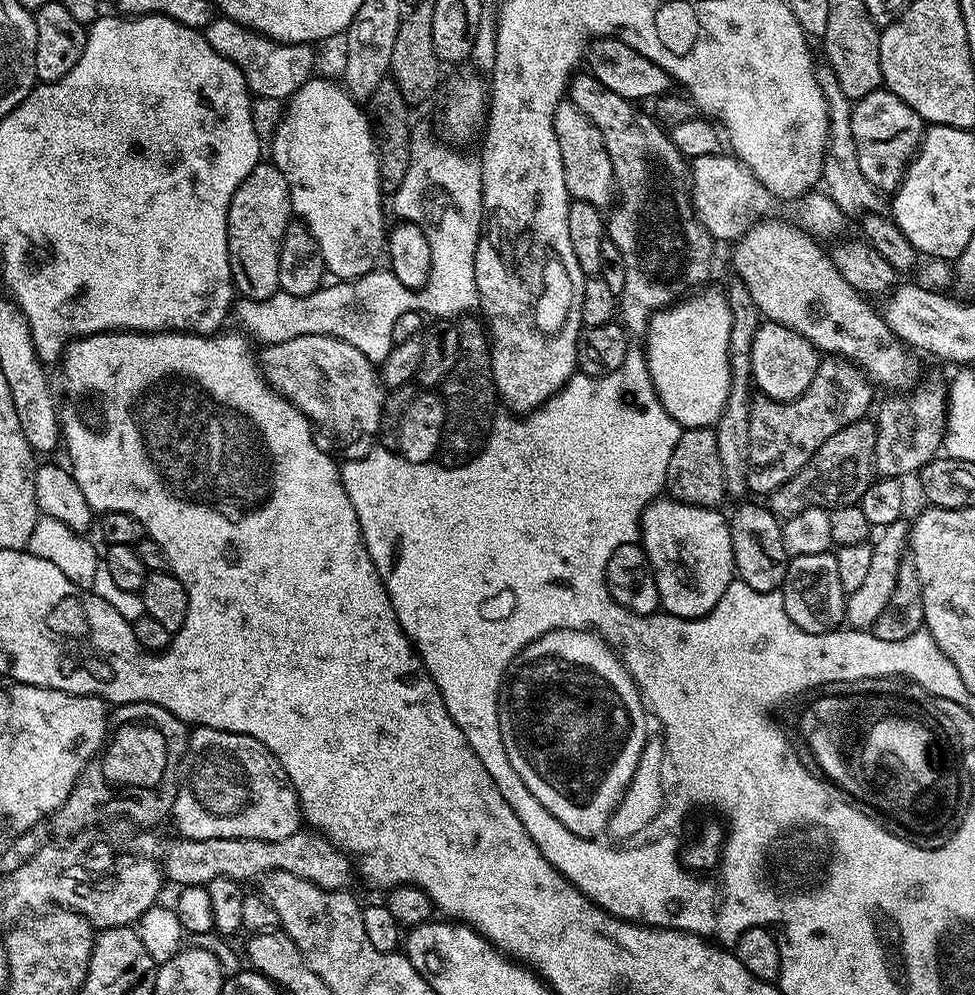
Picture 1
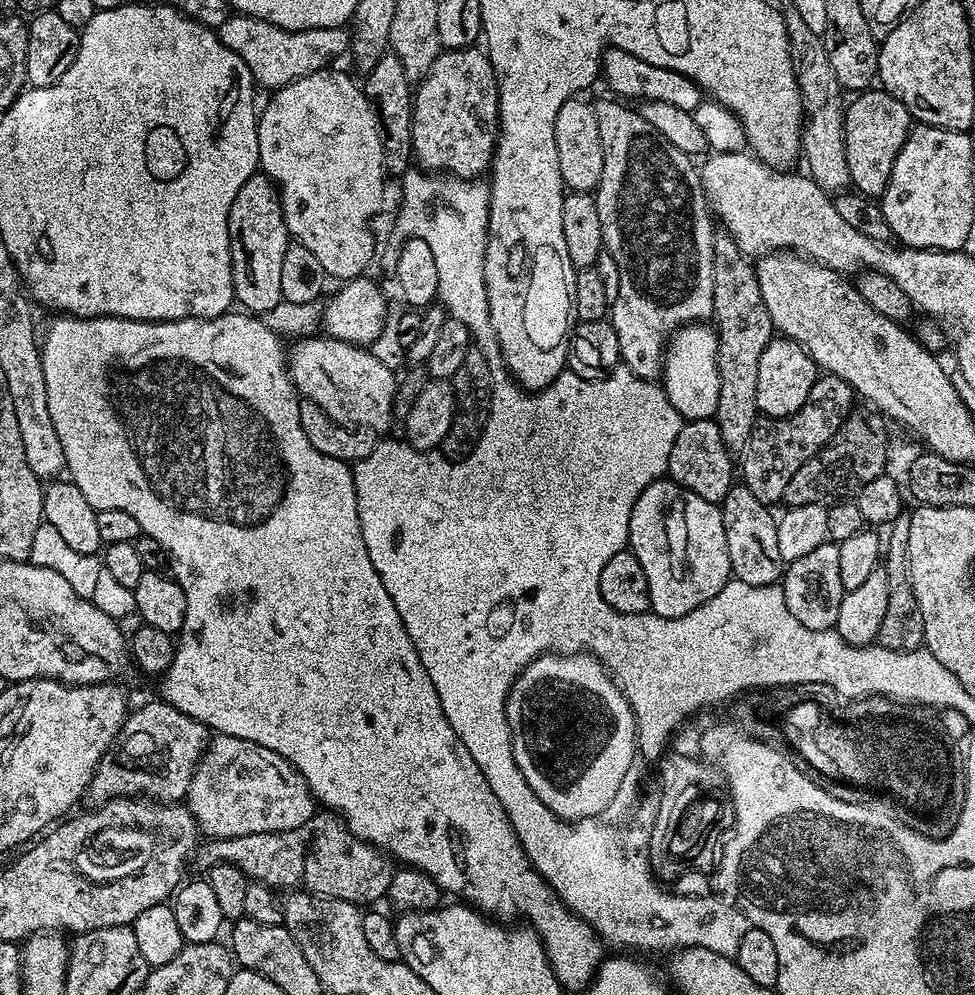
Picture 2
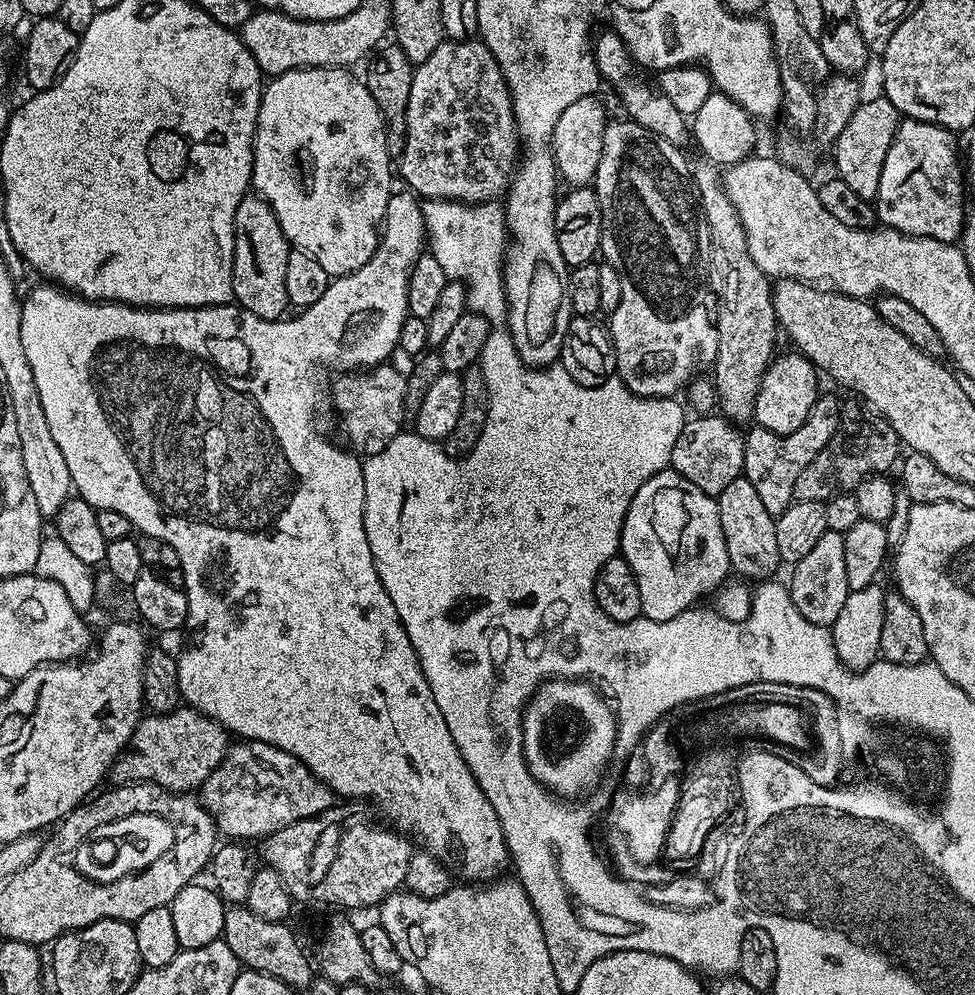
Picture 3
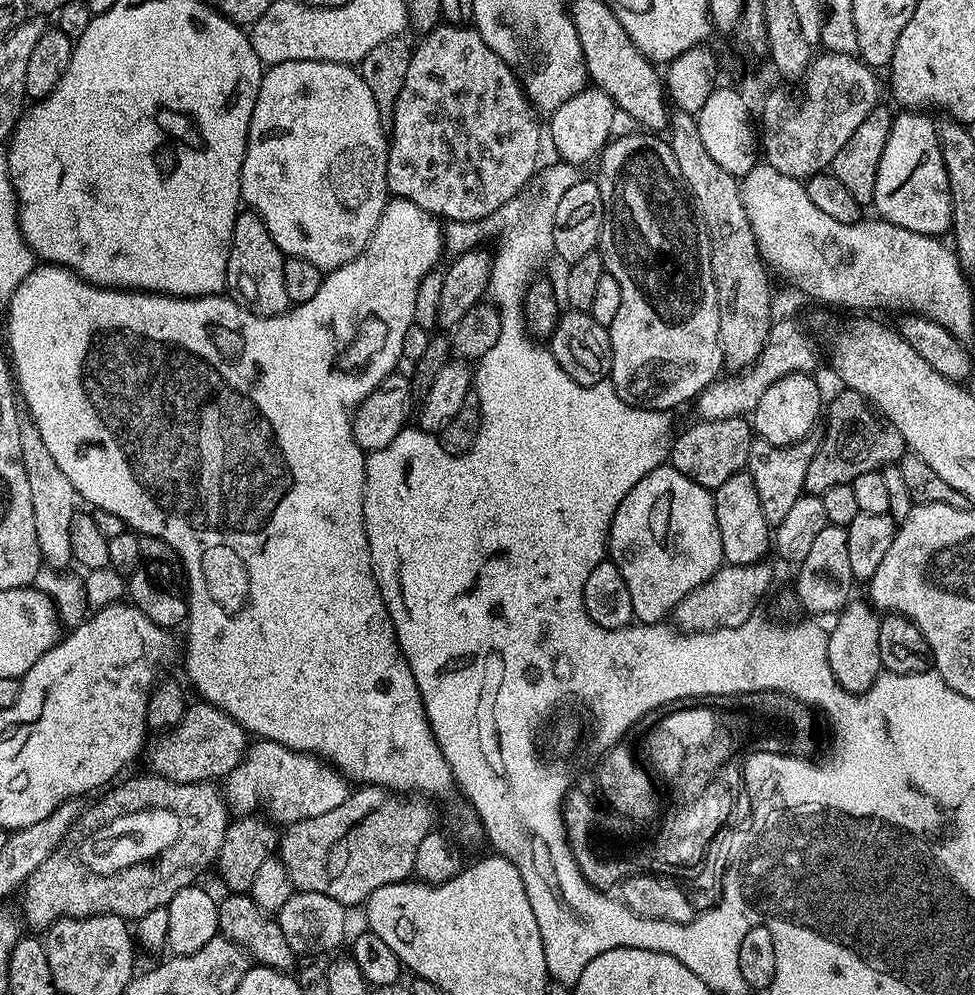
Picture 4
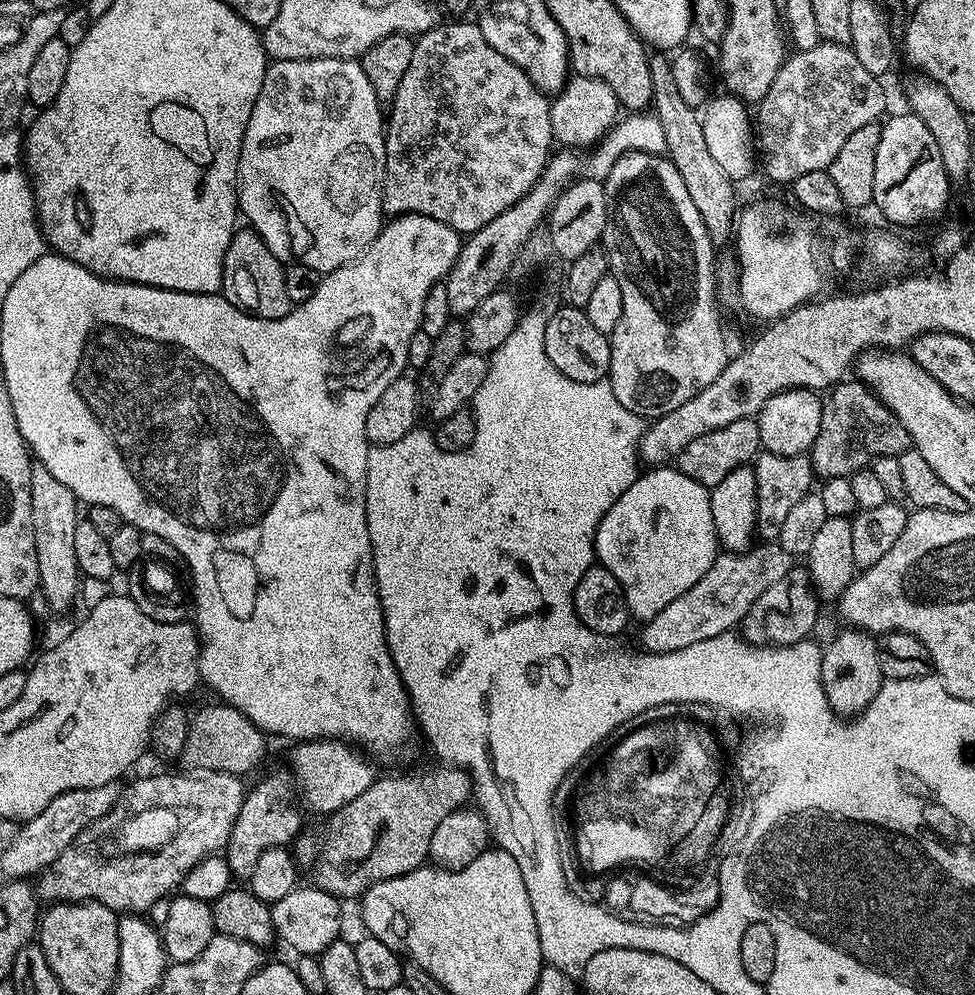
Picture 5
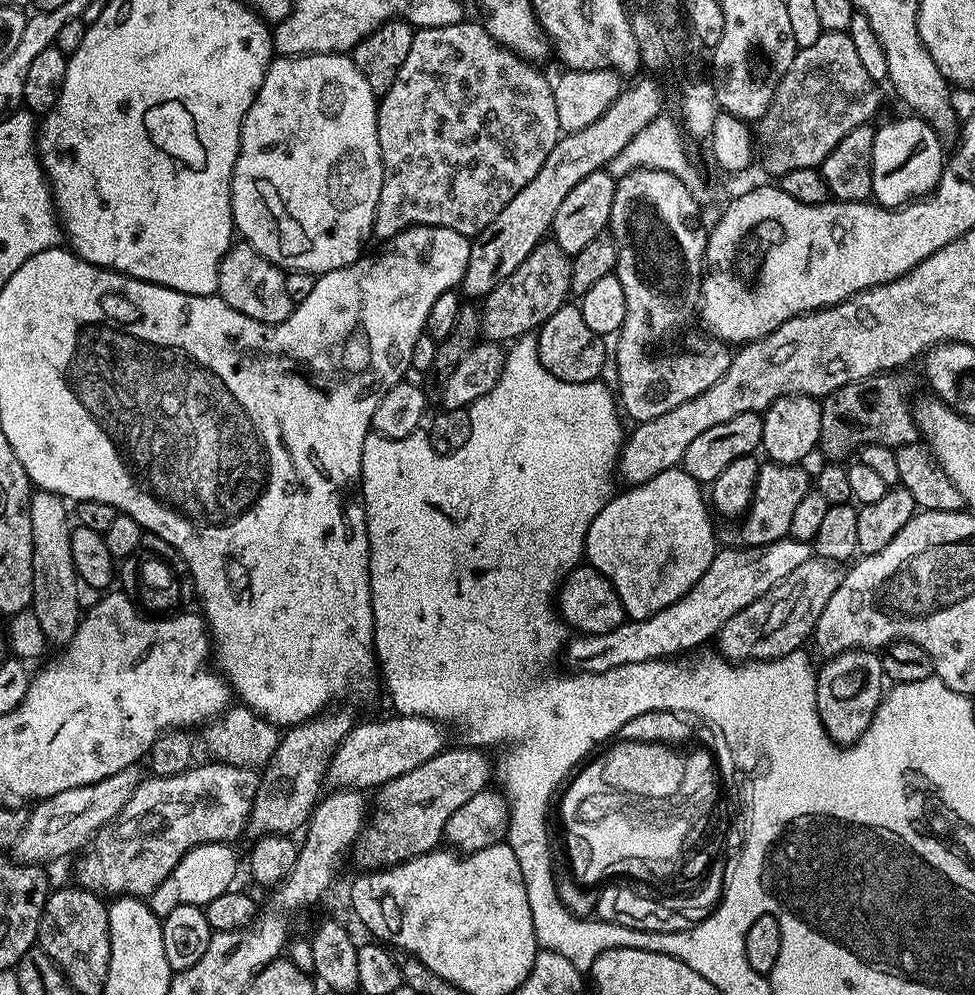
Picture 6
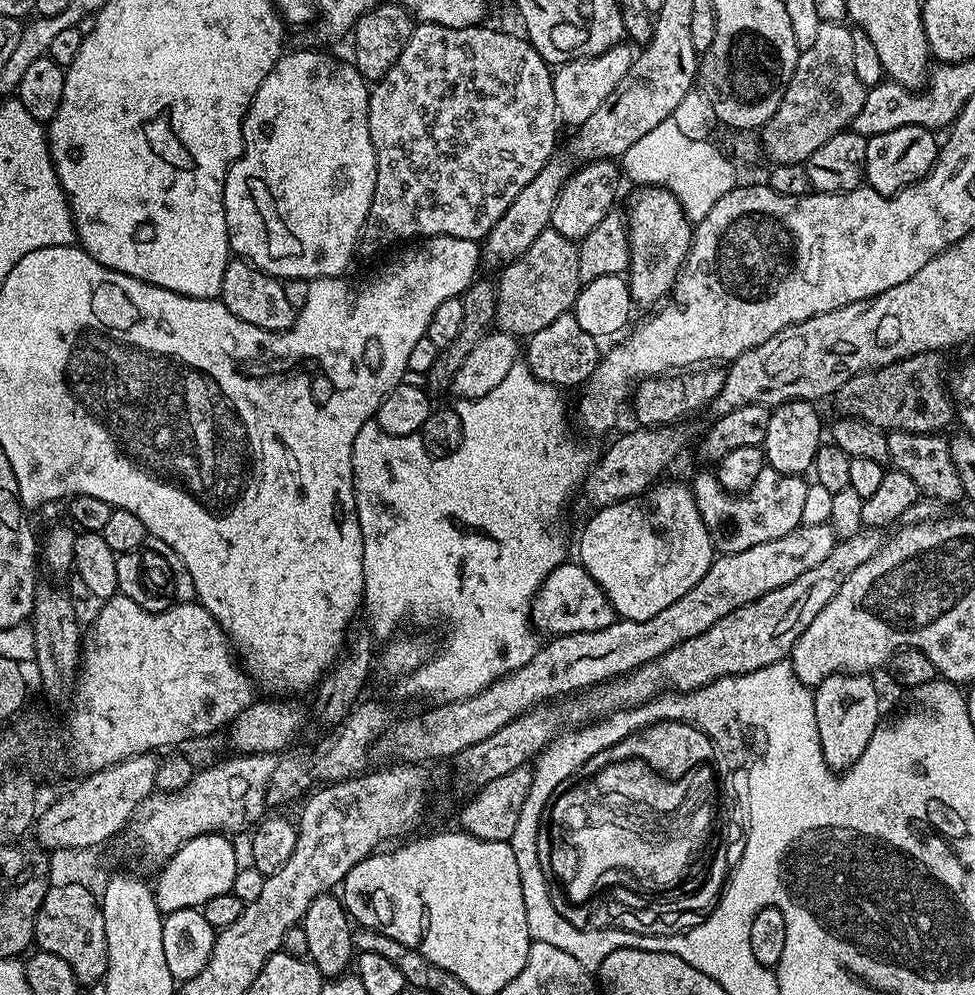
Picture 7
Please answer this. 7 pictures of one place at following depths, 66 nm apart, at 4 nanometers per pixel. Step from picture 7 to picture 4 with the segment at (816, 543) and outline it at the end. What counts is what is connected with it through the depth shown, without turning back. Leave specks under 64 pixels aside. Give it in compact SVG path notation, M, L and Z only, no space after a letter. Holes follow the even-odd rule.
M768 562L747 564L746 566L725 563L711 578L706 582L702 582L702 586L698 586L698 590L686 594L686 598L682 598L682 602L678 602L678 606L674 609L674 617L676 616L677 624L675 624L675 627L681 633L685 633L713 632L719 628L737 628L738 626L742 626L745 622L757 615L756 603L767 594L768 587L771 584L772 568L768 565Z

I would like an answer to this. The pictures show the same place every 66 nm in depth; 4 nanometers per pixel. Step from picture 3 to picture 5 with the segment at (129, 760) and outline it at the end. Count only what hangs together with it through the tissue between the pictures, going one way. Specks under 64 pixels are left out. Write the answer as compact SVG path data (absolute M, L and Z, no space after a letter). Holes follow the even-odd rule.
M215 702L216 704L208 704L205 708L200 708L191 717L188 725L188 737L186 738L186 746L184 747L183 763L188 763L192 770L203 770L204 772L225 772L226 774L234 774L241 778L247 777L247 772L252 772L264 760L264 740L265 733L254 726L254 722L250 722L250 718L246 718L246 714L239 712L234 706L223 702Z

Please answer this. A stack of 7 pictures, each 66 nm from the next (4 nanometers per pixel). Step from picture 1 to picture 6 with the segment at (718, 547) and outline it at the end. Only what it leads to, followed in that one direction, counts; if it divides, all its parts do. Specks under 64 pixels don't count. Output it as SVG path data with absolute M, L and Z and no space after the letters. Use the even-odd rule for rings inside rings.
M680 466L623 490L617 491L590 522L584 550L587 563L614 586L625 617L645 620L678 602L714 562L718 543L712 529L713 513L705 493L700 493L700 483Z

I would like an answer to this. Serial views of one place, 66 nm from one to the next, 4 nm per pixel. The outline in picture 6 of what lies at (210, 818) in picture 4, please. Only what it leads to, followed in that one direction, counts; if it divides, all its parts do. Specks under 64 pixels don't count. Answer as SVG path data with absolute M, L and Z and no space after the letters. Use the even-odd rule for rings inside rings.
M197 763L182 774L176 774L178 796L174 798L182 802L183 811L173 815L176 817L157 836L130 836L126 830L106 834L106 828L97 830L76 864L75 883L87 892L95 892L104 898L149 898L169 878L170 872L190 849L204 843L228 844L235 842L240 835L243 837L261 777L254 768L207 763Z

